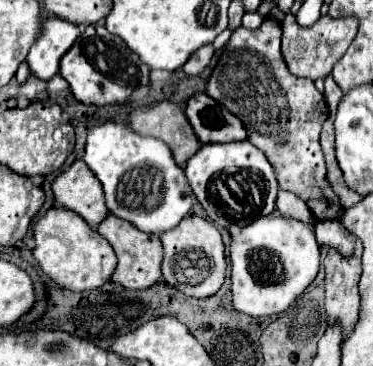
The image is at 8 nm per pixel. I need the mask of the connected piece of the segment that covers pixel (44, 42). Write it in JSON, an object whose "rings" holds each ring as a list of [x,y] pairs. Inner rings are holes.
{"rings":[[[57,16],[45,18],[41,32],[27,54],[27,64],[31,72],[41,80],[49,80],[51,76],[55,76],[59,70],[59,58],[71,48],[77,36],[77,24]]]}

